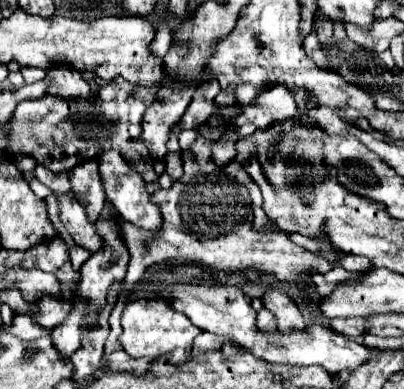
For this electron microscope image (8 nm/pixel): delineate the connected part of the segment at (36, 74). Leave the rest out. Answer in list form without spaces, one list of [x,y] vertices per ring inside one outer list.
[[[22,67],[22,69],[20,69],[20,73],[22,73],[22,77],[24,77],[24,81],[26,81],[26,83],[42,81],[42,79],[44,79],[44,75],[46,75],[46,71],[44,71],[44,69],[34,69],[34,67]]]

